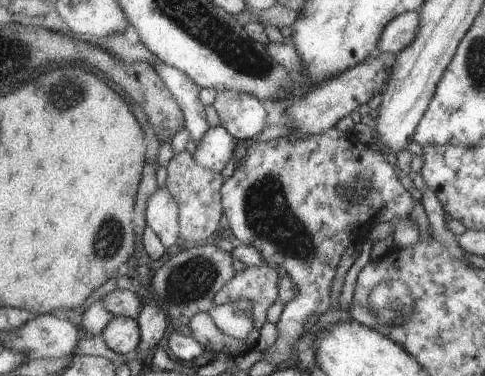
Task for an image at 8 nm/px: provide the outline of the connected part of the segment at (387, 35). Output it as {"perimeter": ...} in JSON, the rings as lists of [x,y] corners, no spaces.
{"perimeter":[[[410,11],[393,18],[382,31],[377,52],[397,54],[416,38],[420,30],[420,12]]]}

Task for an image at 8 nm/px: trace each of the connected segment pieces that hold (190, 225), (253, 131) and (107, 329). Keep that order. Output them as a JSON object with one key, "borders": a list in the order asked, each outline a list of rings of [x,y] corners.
{"borders":[[[[187,150],[174,154],[166,170],[168,176],[165,188],[178,204],[180,236],[186,242],[200,245],[217,232],[220,227],[220,218],[223,215],[221,186],[225,180],[224,176],[222,172],[208,170],[202,168],[200,164],[196,164],[196,160]]],[[[220,90],[213,106],[221,125],[239,141],[258,138],[267,126],[268,112],[264,108],[264,102],[252,94]]],[[[122,316],[112,317],[112,320],[99,332],[106,346],[116,354],[129,355],[140,344],[140,327],[133,318]]]]}

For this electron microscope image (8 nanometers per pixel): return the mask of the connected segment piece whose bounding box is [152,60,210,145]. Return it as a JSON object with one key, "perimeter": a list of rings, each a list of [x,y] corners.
{"perimeter":[[[166,62],[152,64],[158,76],[164,82],[164,86],[170,90],[176,99],[184,116],[184,124],[189,135],[194,138],[196,145],[202,142],[204,134],[208,132],[210,124],[206,120],[206,110],[198,98],[200,86],[194,84],[187,74],[180,72],[178,68],[166,64]]]}

